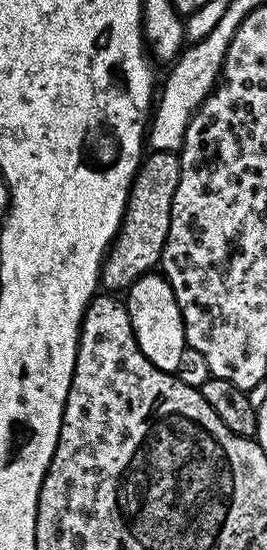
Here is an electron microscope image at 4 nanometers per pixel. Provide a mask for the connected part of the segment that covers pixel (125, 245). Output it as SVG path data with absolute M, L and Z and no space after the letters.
M151 151L140 162L127 196L123 223L101 264L101 283L108 292L126 292L141 276L152 274L160 266L165 241L169 237L173 193L177 193L180 177L179 156L174 151Z

